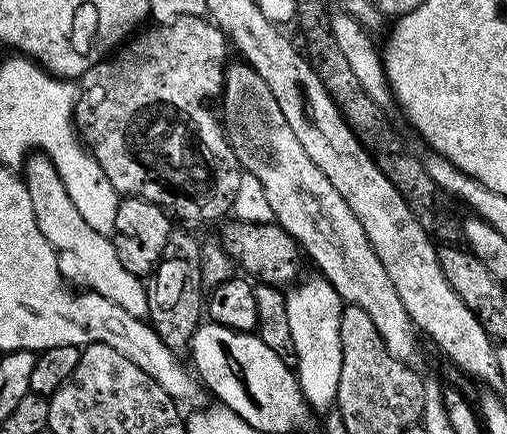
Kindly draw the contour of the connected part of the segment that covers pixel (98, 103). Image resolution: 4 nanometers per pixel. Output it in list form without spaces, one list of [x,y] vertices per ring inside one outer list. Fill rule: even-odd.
[[[183,16],[174,22],[162,22],[150,25],[150,27],[150,30],[142,29],[140,32],[134,33],[116,53],[104,58],[99,64],[87,68],[87,72],[81,75],[77,102],[73,105],[73,121],[79,127],[80,137],[83,139],[89,153],[95,156],[99,168],[103,168],[107,180],[111,180],[111,184],[117,189],[118,195],[147,200],[151,204],[160,206],[174,219],[182,218],[185,222],[215,221],[214,223],[216,223],[232,211],[236,189],[239,188],[243,173],[239,160],[231,148],[229,138],[225,134],[225,128],[218,111],[214,107],[213,110],[209,107],[209,101],[212,98],[214,101],[220,95],[222,86],[225,85],[225,68],[227,65],[225,46],[227,48],[227,39],[224,32],[205,16],[199,18]]]

